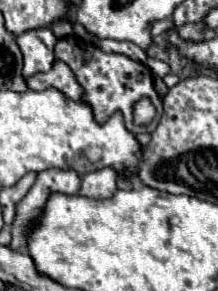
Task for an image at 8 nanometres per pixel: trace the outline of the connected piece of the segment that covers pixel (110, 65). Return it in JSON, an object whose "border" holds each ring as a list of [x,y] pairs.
{"border":[[[77,35],[71,37],[63,37],[57,41],[55,45],[55,59],[67,63],[71,67],[71,71],[75,73],[79,85],[83,87],[83,97],[81,101],[87,103],[93,109],[95,121],[97,123],[105,123],[115,111],[121,111],[123,119],[125,119],[125,127],[137,135],[141,131],[145,131],[145,127],[137,127],[133,125],[133,103],[141,97],[151,97],[151,101],[157,107],[157,119],[163,115],[163,101],[155,91],[153,85],[153,75],[149,71],[147,65],[135,61],[135,59],[127,59],[127,55],[119,55],[119,53],[105,53],[99,51],[99,47],[95,47],[89,41],[83,41]]]}

